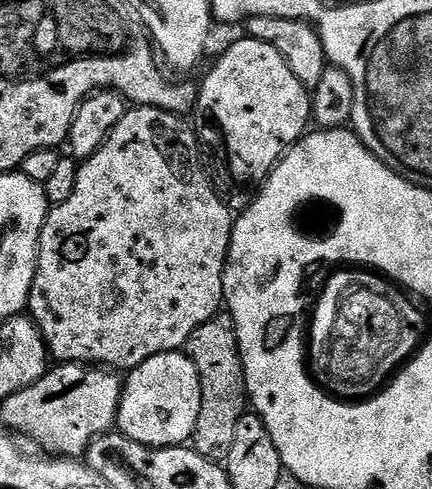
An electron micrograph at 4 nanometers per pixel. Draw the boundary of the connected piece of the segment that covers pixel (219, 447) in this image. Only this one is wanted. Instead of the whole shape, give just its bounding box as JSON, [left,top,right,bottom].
[185,311,249,463]

